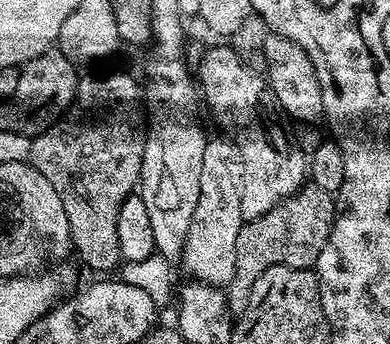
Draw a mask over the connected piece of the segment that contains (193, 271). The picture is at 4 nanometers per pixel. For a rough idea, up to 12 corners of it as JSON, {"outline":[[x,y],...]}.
{"outline":[[226,135],[205,143],[181,264],[226,287],[235,274],[245,166]]}

